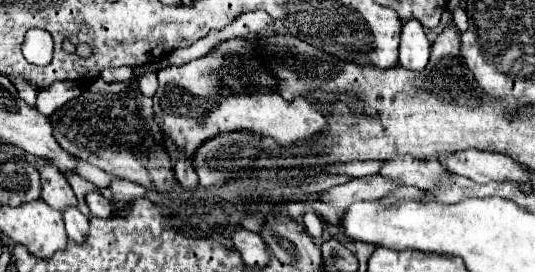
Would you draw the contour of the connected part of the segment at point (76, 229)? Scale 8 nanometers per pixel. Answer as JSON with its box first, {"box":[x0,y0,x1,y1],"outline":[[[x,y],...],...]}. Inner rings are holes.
{"box":[64,207,88,241],"outline":[[[66,207],[64,209],[64,223],[66,223],[66,233],[72,241],[84,241],[88,235],[88,217],[80,213],[78,207]]]}

